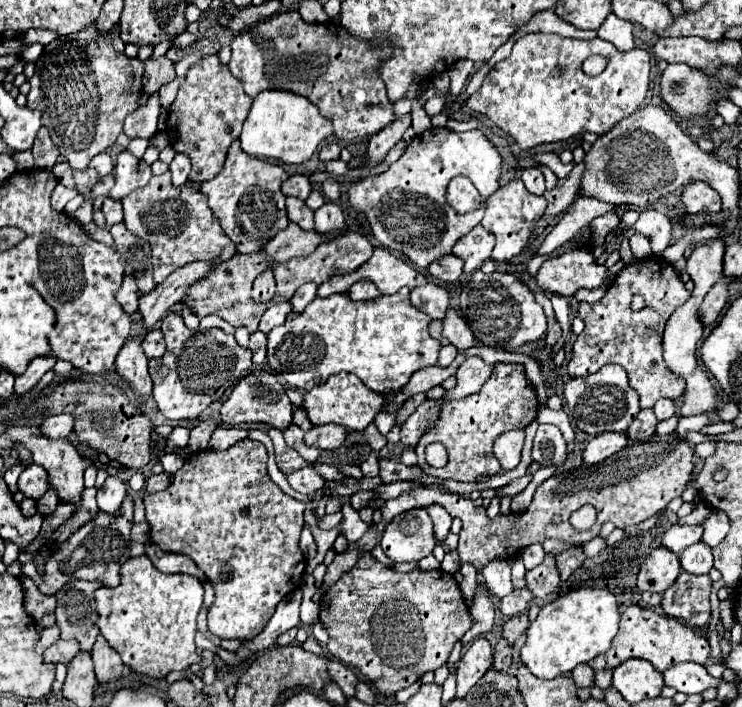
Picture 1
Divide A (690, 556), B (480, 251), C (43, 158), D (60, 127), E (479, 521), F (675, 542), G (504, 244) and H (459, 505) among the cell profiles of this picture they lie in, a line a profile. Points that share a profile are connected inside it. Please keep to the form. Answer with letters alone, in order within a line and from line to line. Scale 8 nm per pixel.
A
B
C
D
E H
F
G

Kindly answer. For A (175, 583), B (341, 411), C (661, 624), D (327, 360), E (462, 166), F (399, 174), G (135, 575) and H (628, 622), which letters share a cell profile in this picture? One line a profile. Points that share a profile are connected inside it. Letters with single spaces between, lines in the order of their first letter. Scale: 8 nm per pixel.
A G
B
C H
D
E F

